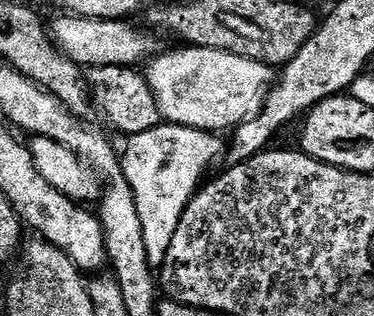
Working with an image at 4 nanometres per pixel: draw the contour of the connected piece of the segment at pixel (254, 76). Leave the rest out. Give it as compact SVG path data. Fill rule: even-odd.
M190 45L166 51L146 64L147 84L153 89L159 114L166 122L198 131L230 132L257 117L277 78L276 68L267 63L237 57L228 51Z

